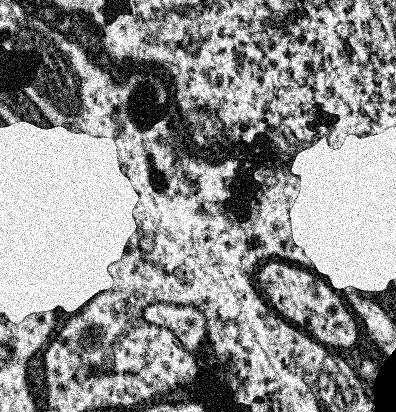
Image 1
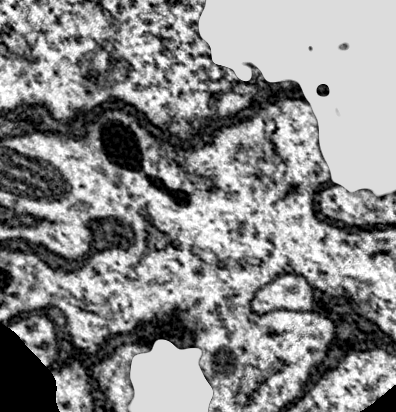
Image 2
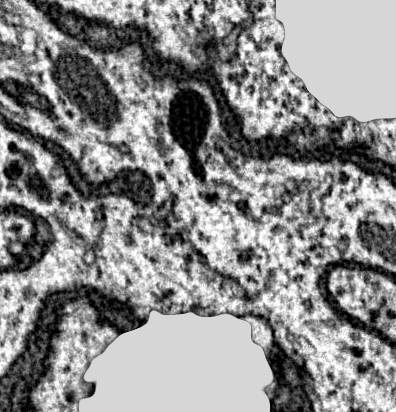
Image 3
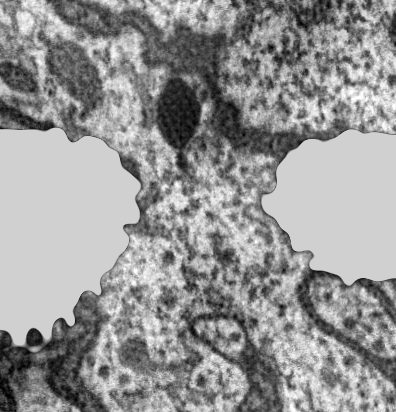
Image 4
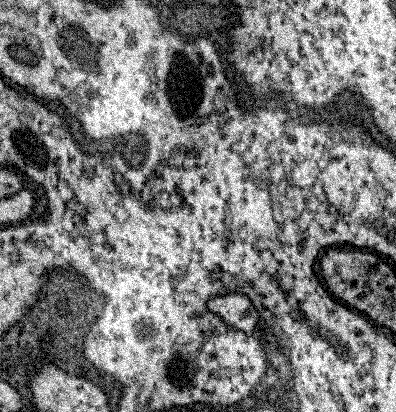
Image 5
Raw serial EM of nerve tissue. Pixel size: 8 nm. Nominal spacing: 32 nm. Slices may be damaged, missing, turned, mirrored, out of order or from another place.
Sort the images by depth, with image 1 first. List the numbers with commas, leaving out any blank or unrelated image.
1, 2, 3, 4, 5

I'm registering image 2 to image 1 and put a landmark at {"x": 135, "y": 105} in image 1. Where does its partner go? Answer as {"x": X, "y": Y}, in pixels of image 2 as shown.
{"x": 115, "y": 151}

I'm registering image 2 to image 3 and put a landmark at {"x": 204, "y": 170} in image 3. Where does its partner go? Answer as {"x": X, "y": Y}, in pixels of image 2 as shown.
{"x": 160, "y": 179}

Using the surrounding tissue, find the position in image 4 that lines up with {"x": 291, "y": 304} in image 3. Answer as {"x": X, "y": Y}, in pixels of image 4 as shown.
{"x": 266, "y": 308}

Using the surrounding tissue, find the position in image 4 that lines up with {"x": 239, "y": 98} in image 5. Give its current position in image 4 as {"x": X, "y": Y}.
{"x": 232, "y": 123}

